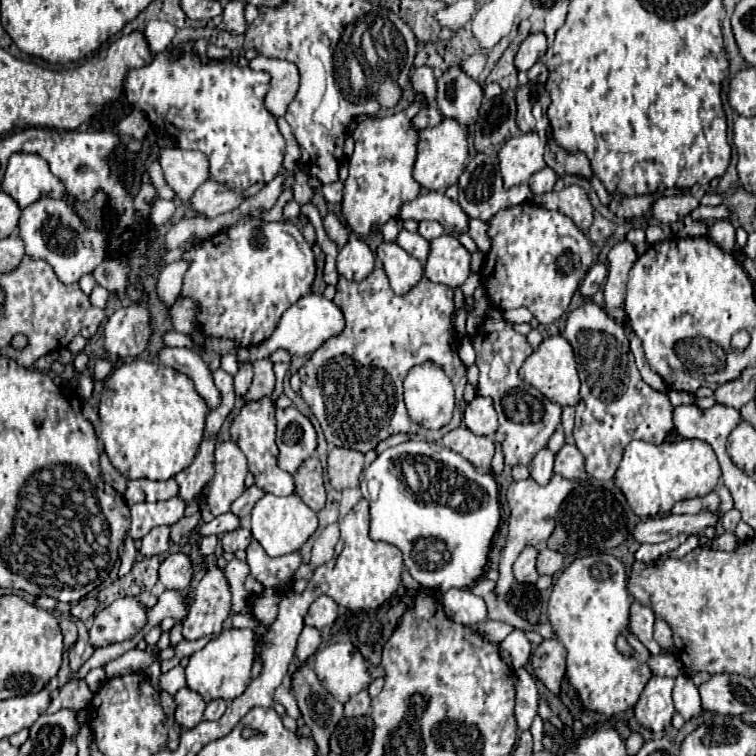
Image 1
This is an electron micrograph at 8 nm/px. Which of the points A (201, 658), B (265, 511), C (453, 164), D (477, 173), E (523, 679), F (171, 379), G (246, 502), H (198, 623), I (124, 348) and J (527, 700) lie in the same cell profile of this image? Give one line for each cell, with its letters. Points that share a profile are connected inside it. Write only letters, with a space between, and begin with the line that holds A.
A
B
C
D
E J
F
G
H
I

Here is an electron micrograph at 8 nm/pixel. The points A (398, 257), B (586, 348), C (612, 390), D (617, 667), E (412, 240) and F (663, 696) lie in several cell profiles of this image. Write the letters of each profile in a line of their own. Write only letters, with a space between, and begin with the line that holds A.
A
B C
D
E
F

